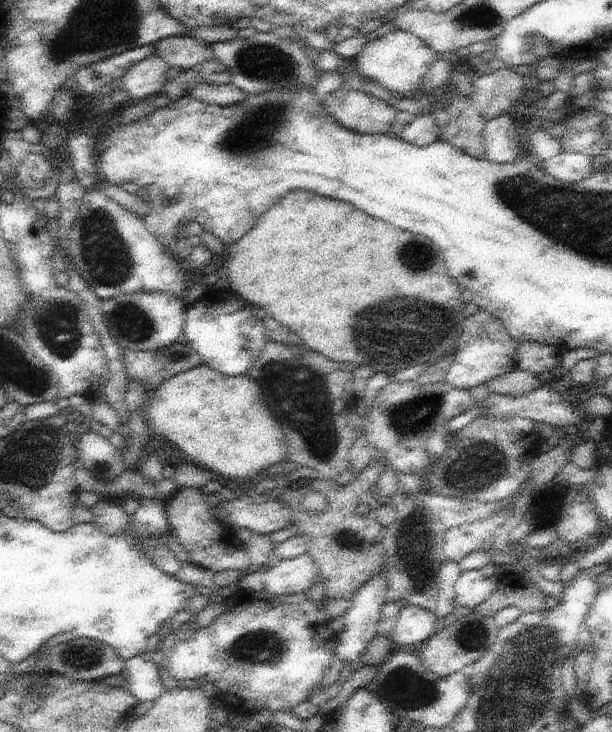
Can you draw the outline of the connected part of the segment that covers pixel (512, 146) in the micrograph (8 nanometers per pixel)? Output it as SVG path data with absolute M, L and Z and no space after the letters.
M500 114L488 121L483 130L487 159L495 163L510 163L519 158L518 124L512 114Z

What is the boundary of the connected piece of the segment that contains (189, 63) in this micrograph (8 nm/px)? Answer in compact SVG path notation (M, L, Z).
M189 35L168 36L156 42L154 46L154 54L160 56L168 66L176 66L183 70L214 58L212 48L202 38Z

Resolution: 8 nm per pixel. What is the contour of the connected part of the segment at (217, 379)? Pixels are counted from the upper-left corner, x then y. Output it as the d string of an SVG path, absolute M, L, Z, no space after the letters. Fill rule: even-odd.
M202 364L162 382L151 392L146 410L153 438L180 448L192 463L208 468L217 475L232 479L266 476L270 466L286 461L288 456L286 436L280 430L280 424L276 422L272 410L268 408L258 384L256 381L252 382L248 375L228 376Z

